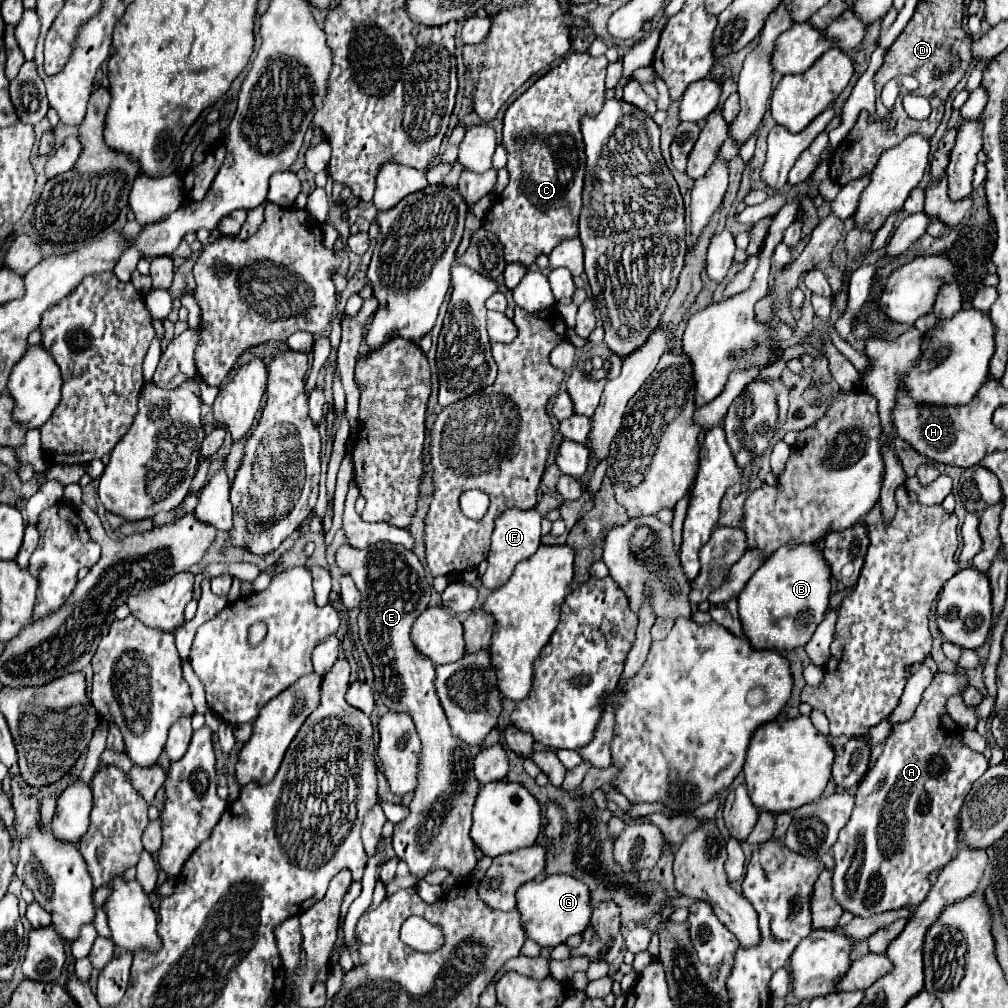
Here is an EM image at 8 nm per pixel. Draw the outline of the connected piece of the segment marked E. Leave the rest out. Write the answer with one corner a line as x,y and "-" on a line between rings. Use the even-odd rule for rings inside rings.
348,545
338,547
336,551
336,565
344,575
350,575
356,583
358,591
364,597
364,609
360,609
358,627
360,627
360,641
364,643
364,649
372,661
374,667
374,691
378,699
390,709
390,711
408,711
412,719
416,721
416,729
422,739
422,771
420,781
414,791
414,799
410,803
410,815
396,823
392,845
398,855
398,859
408,863
408,869
416,881
422,881
426,873
436,869
450,869
458,867
458,879
470,877
472,869
476,867
474,857
474,843
470,839
470,827
472,827
472,807
480,789
480,783
476,781
476,775
472,771
472,753
468,745
462,741
456,741
456,737
450,731
446,713
442,709
442,703
436,693
436,669
428,657
422,657
416,649
416,645
410,639
410,629
414,619
428,607
432,587
426,579
426,569
422,561
414,555
414,551
404,549
402,545
380,545
380,549
368,547
368,549
354,549

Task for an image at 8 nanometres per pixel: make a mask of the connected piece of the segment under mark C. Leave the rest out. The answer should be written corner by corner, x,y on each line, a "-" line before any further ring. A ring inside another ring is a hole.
570,53
558,67
542,75
528,91
524,91
504,115
502,143
508,149
510,183
496,199
496,205
486,213
484,227
492,231
504,245
506,263
520,261
530,267
540,253
550,253
560,241
578,237
578,217
582,211
582,187
586,171
584,141
580,133
580,117
600,111
604,103
604,77
608,59
604,55
592,57
588,53

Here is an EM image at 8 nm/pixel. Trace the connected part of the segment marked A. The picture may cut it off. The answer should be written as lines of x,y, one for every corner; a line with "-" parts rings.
936,673
912,717
892,729
884,741
882,755
856,787
852,817
838,833
838,841
832,847
832,855
836,859
834,897
842,909
858,917
872,917
890,909
920,905
930,891
930,873
944,869
944,865
948,865
948,861
958,853
960,807
972,783
988,769
984,755
962,743
962,729
946,711
948,699
952,695
962,695
966,687
968,677
962,673

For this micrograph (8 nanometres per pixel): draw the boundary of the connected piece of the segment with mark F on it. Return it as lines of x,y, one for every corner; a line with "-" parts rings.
512,509
512,511
506,511
504,515
500,515
496,519
496,525
494,525
494,533
492,533
492,543
490,543
490,553
488,553
488,569
486,573
482,575
482,583
484,587
488,589
498,589
500,585
504,585
516,563
524,561
524,559
530,559
538,547
540,547
540,513
536,509
530,509
530,511
520,511
520,509

